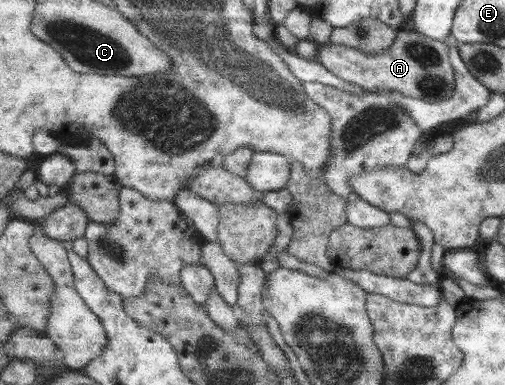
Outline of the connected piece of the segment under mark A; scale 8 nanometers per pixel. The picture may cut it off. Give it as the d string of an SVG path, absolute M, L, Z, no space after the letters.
M399 28L393 43L383 53L365 53L361 49L343 44L325 43L317 46L315 59L331 73L367 91L385 88L420 98L426 104L449 98L454 91L455 76L449 60L449 46L417 31Z

